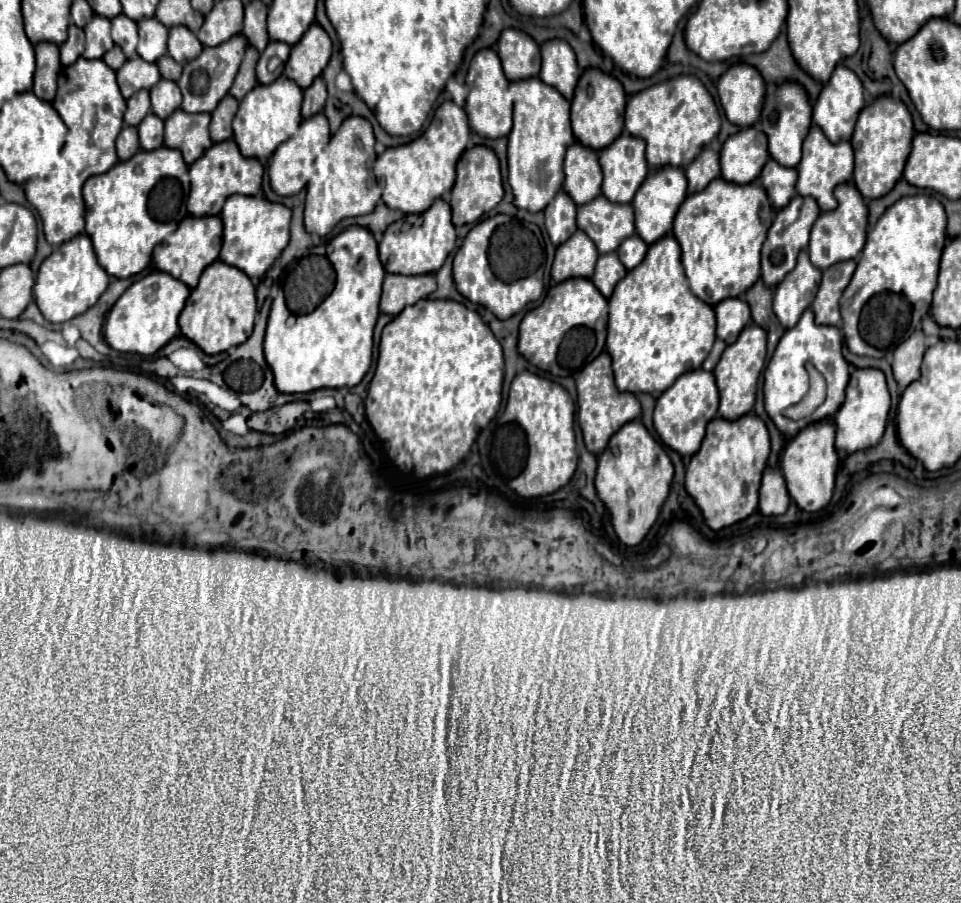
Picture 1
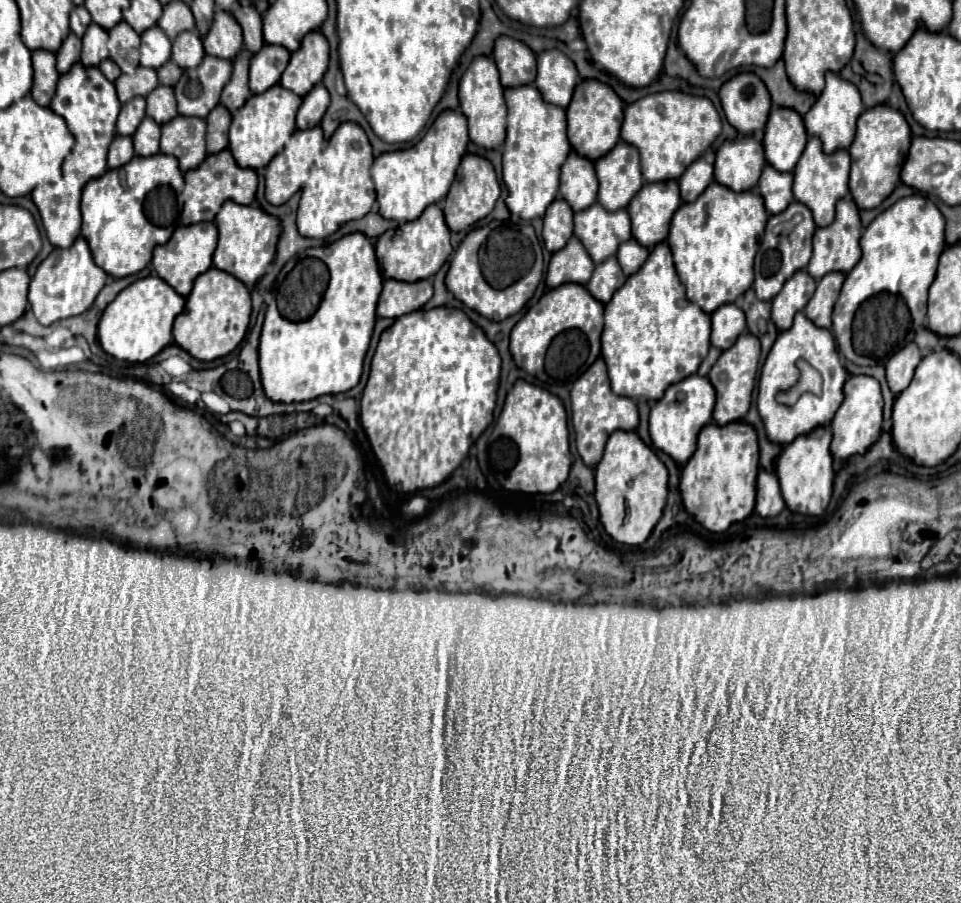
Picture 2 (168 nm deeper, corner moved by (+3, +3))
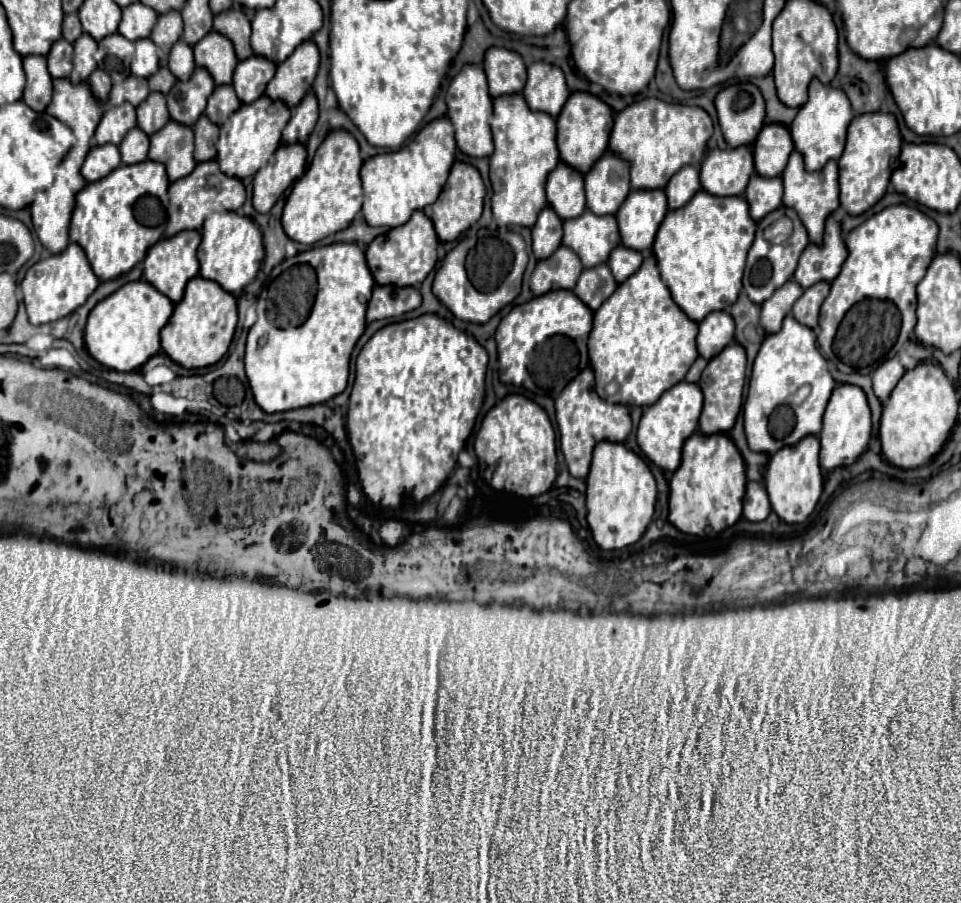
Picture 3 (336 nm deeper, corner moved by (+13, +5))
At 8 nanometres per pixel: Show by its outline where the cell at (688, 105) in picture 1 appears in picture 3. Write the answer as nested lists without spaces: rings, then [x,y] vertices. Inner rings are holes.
[[[645,98],[629,104],[615,116],[609,150],[617,152],[631,164],[633,188],[665,188],[667,180],[679,168],[701,162],[711,134],[713,120],[703,108],[669,104],[659,98]]]

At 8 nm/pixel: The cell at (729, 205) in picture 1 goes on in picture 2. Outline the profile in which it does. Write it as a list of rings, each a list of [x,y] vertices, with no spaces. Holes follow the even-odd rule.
[[[717,182],[709,184],[707,190],[697,198],[697,202],[683,204],[671,222],[671,232],[667,244],[673,254],[675,270],[681,284],[687,290],[689,302],[697,304],[705,314],[713,314],[723,304],[733,304],[739,296],[749,290],[753,284],[753,258],[759,250],[759,242],[767,224],[767,210],[761,202],[761,196],[755,192],[733,192],[727,186]]]

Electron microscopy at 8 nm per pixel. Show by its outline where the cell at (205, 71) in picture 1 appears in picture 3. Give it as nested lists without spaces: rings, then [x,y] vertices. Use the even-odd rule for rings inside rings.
[[[195,68],[189,80],[177,80],[167,94],[167,108],[173,120],[193,126],[207,106],[207,98],[215,90],[215,82],[205,68]]]

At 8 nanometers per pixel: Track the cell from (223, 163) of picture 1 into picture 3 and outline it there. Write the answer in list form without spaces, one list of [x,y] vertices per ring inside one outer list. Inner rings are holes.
[[[207,160],[199,162],[189,176],[171,182],[169,198],[171,198],[171,208],[169,208],[165,236],[173,236],[181,230],[201,230],[205,216],[209,216],[211,212],[239,210],[245,202],[245,186],[239,178],[223,174],[215,160]]]

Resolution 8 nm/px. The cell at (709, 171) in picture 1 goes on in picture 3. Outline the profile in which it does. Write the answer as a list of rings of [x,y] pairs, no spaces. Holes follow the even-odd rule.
[[[687,166],[681,168],[667,184],[665,192],[667,192],[667,200],[669,200],[669,210],[681,208],[683,204],[687,204],[687,200],[691,200],[691,196],[701,188],[699,184],[699,170],[695,166]]]

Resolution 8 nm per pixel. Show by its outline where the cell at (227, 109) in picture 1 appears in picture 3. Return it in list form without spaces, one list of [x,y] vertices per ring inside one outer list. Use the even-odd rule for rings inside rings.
[[[205,114],[197,120],[193,126],[195,132],[195,160],[205,162],[217,156],[217,138],[219,138],[219,126],[213,124]]]

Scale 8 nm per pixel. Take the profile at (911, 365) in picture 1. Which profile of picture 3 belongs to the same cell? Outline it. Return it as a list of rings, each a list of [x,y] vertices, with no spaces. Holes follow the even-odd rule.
[[[893,356],[887,359],[883,364],[879,364],[872,372],[872,387],[875,396],[881,402],[887,402],[889,394],[893,392],[893,388],[897,386],[899,378],[905,374],[905,368],[899,362],[899,356]]]

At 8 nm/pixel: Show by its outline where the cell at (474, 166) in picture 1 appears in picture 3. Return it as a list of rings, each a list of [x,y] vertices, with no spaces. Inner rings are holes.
[[[455,162],[443,192],[439,194],[437,202],[433,204],[431,220],[435,224],[439,240],[443,240],[443,242],[455,240],[461,232],[465,232],[469,226],[473,226],[481,218],[483,198],[485,198],[485,184],[483,184],[479,170],[467,162]]]

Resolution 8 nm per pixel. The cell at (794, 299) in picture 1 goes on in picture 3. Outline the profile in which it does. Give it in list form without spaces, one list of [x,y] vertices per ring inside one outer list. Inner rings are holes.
[[[787,280],[773,292],[769,300],[761,304],[761,326],[767,334],[775,334],[781,328],[783,318],[791,312],[795,300],[803,294],[803,288],[795,280]]]

